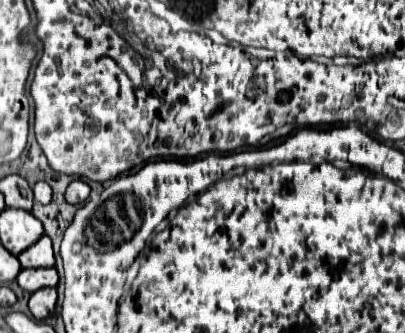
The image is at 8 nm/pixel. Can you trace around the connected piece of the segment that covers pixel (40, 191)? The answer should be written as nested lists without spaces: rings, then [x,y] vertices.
[[[36,182],[34,184],[34,200],[40,202],[40,204],[50,204],[52,188],[46,182]]]

